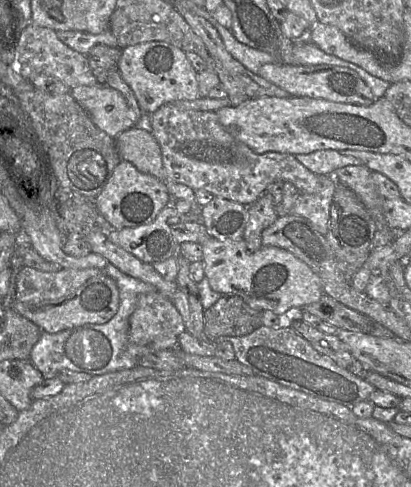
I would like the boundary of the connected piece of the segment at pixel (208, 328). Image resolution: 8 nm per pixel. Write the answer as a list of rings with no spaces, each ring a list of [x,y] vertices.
[[[222,295],[204,311],[206,341],[248,335],[262,326],[262,314],[237,295]]]

